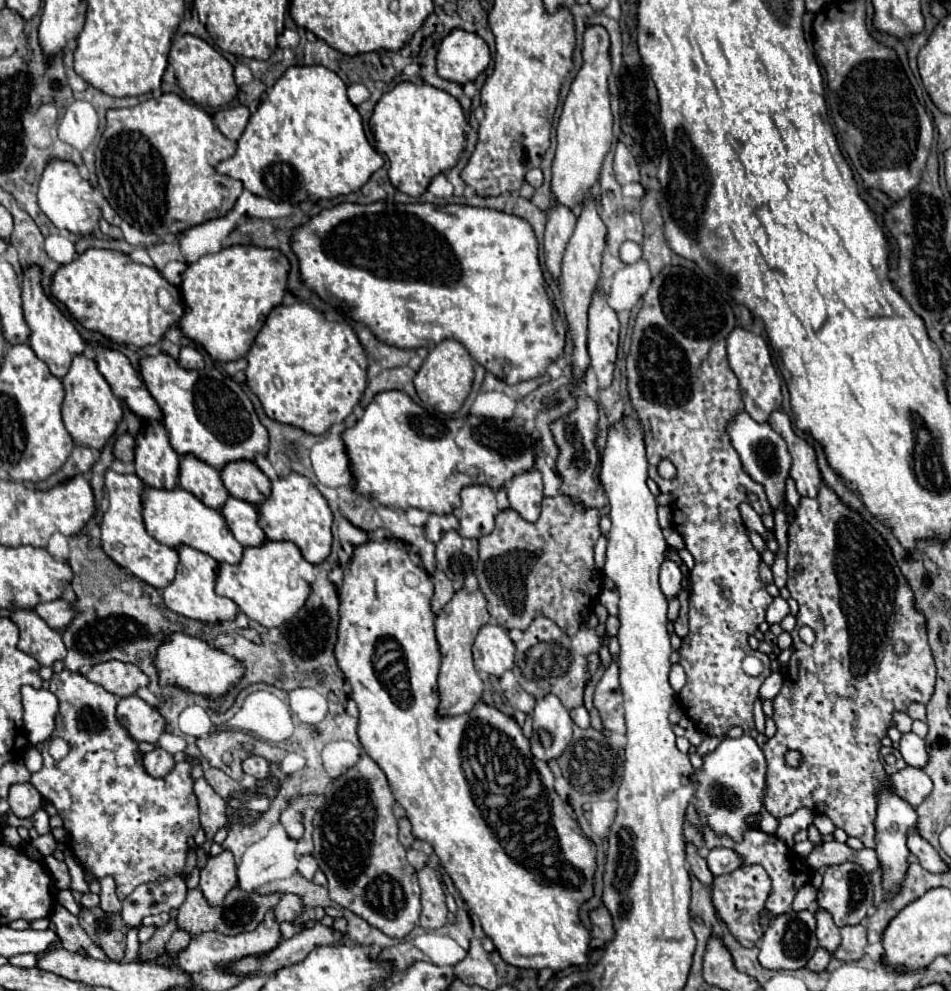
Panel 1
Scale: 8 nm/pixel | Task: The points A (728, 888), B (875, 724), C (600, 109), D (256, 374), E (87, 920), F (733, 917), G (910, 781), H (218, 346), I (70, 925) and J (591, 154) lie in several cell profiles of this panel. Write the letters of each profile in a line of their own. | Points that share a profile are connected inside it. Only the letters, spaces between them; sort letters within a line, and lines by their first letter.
A F
B
C J
D
E
G
H
I

